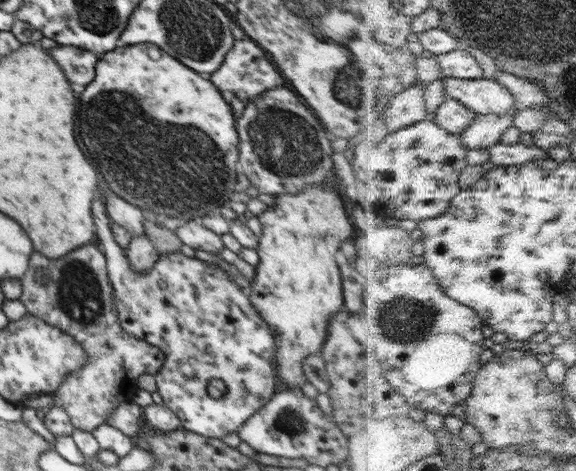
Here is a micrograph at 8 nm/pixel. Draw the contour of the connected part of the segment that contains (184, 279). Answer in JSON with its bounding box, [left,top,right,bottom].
[93,198,278,439]

